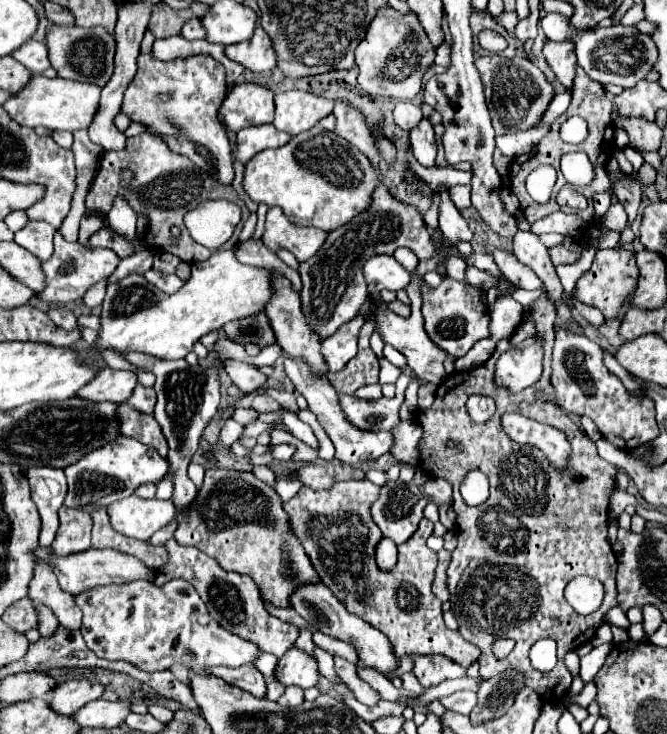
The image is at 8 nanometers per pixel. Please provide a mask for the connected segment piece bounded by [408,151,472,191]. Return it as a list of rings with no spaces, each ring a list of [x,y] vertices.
[[[408,151],[408,161],[411,167],[414,167],[416,173],[422,175],[422,179],[436,191],[438,185],[446,185],[446,187],[452,187],[456,185],[462,185],[462,183],[470,183],[470,177],[472,173],[470,171],[460,171],[456,167],[432,167],[432,169],[426,169],[422,167],[420,163],[416,163],[416,160],[411,152]]]

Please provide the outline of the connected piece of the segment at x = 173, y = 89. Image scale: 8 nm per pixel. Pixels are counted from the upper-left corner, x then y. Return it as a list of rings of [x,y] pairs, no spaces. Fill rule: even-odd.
[[[140,53],[138,71],[124,93],[122,113],[126,113],[132,121],[142,123],[148,133],[160,135],[172,151],[192,159],[194,165],[208,171],[214,179],[230,185],[234,179],[232,149],[226,129],[216,117],[226,91],[224,67],[210,55],[160,61],[152,57],[152,53]]]

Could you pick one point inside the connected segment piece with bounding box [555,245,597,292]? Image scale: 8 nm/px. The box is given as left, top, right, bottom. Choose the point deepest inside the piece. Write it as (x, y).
(568, 274)

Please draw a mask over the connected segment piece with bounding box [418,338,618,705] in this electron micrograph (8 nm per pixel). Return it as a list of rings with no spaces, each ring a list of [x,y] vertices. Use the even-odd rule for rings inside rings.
[[[510,338],[499,341],[492,356],[484,365],[474,367],[472,371],[468,371],[464,375],[448,375],[440,383],[440,387],[436,391],[434,405],[428,411],[418,413],[418,421],[424,429],[420,451],[430,453],[430,461],[434,461],[434,465],[436,465],[434,475],[448,479],[454,485],[452,497],[454,497],[454,511],[458,515],[458,547],[454,549],[452,563],[448,567],[448,589],[452,593],[450,603],[452,603],[452,613],[454,613],[456,621],[460,623],[458,631],[462,633],[462,637],[482,649],[482,655],[478,659],[482,677],[490,679],[506,669],[516,669],[524,675],[526,685],[530,685],[542,699],[546,699],[544,703],[560,705],[564,701],[558,701],[558,699],[564,699],[568,693],[568,687],[572,685],[570,671],[564,667],[562,659],[548,673],[536,671],[530,665],[528,649],[538,639],[550,637],[558,643],[558,657],[564,657],[568,651],[576,649],[574,643],[588,643],[590,637],[596,633],[596,629],[602,625],[602,615],[618,605],[616,603],[618,557],[612,551],[612,545],[608,543],[608,503],[610,503],[610,495],[614,491],[614,477],[618,473],[618,467],[604,461],[598,455],[594,441],[590,441],[578,429],[578,425],[568,415],[562,413],[562,409],[558,405],[542,403],[536,399],[534,393],[510,393],[510,391],[502,391],[500,387],[494,385],[492,377],[494,377],[496,361],[502,352],[511,347]],[[472,393],[490,395],[496,401],[496,415],[484,425],[476,425],[466,411],[466,399]],[[510,411],[522,413],[522,415],[532,417],[540,423],[558,427],[560,431],[564,431],[568,435],[568,441],[572,445],[572,455],[570,455],[570,471],[566,477],[560,475],[538,449],[522,449],[520,445],[516,445],[514,441],[510,441],[504,435],[504,431],[500,427],[500,415],[510,413]],[[446,439],[460,443],[460,449],[448,449]],[[468,471],[482,471],[488,477],[490,497],[480,507],[468,507],[458,491],[458,487]],[[578,575],[592,575],[592,577],[600,579],[606,589],[604,603],[590,617],[576,613],[564,599],[564,587],[568,585],[568,581],[572,577],[578,577]],[[500,635],[516,635],[516,639],[518,639],[514,651],[502,661],[492,659],[492,643],[496,639],[500,639]]]

